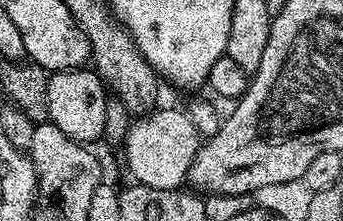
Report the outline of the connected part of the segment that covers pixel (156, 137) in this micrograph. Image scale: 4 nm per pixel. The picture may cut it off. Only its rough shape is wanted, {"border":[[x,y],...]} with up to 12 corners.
{"border":[[156,107],[121,141],[130,179],[183,188],[201,137],[190,115]]}

